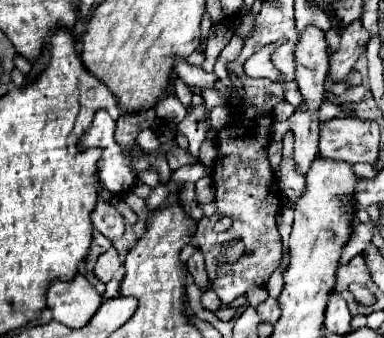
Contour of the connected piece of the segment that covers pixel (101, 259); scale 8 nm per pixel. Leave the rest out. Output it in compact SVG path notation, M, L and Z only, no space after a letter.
M110 248L110 250L106 250L104 254L98 256L98 262L96 262L96 266L94 266L94 274L96 274L96 278L100 278L102 282L110 282L118 268L120 268L119 254L116 252L116 248Z

